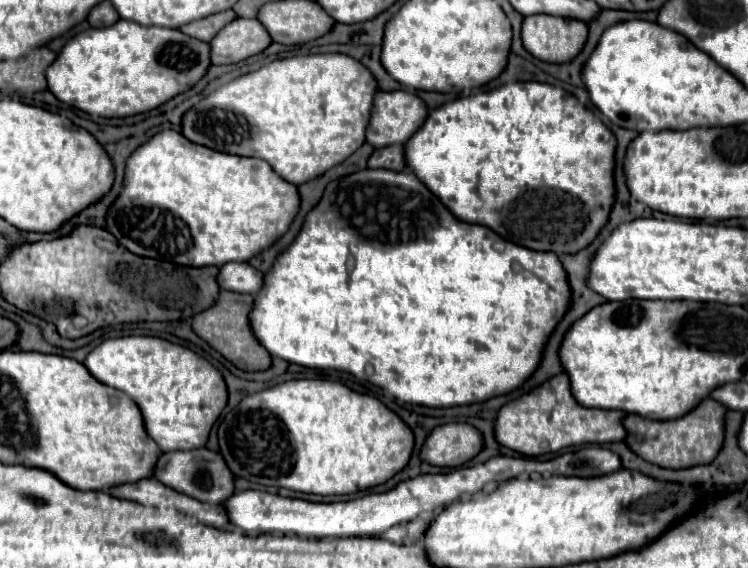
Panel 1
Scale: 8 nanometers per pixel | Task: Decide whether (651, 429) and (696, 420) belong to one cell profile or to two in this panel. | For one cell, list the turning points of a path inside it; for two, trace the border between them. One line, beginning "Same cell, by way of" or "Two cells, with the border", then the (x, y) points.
Same cell, by way of (673, 427)

